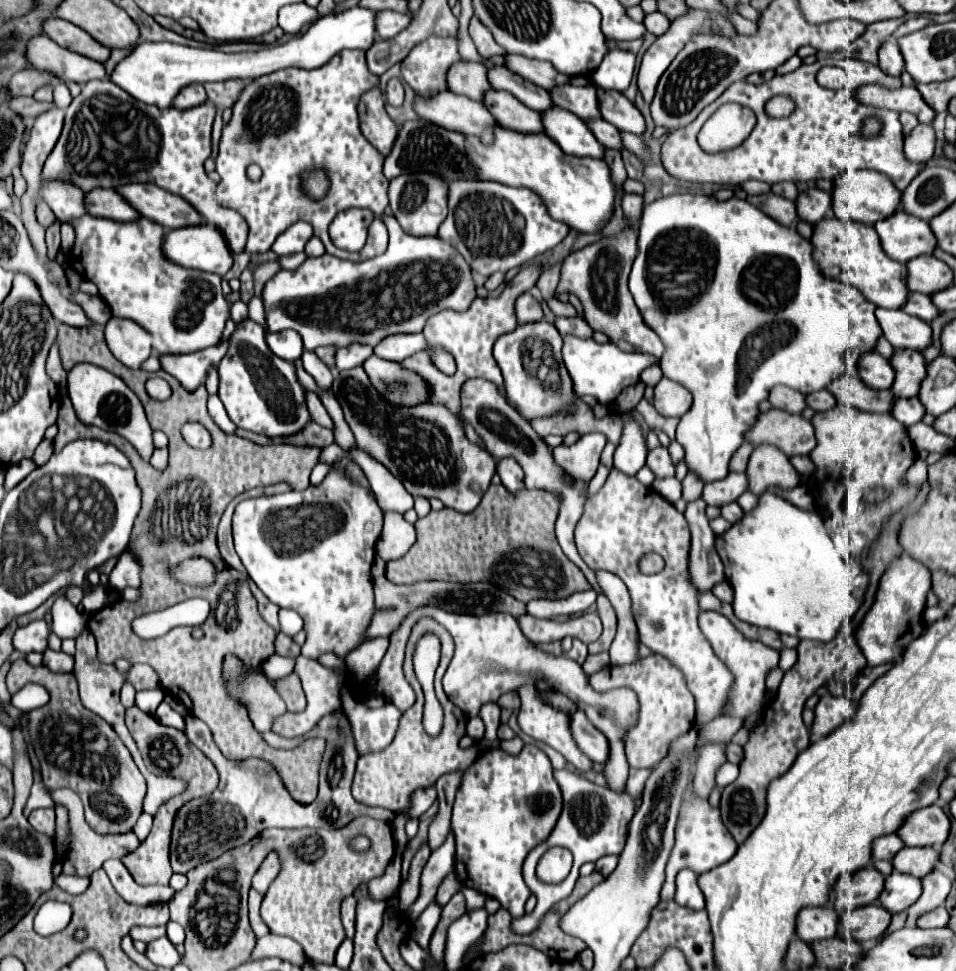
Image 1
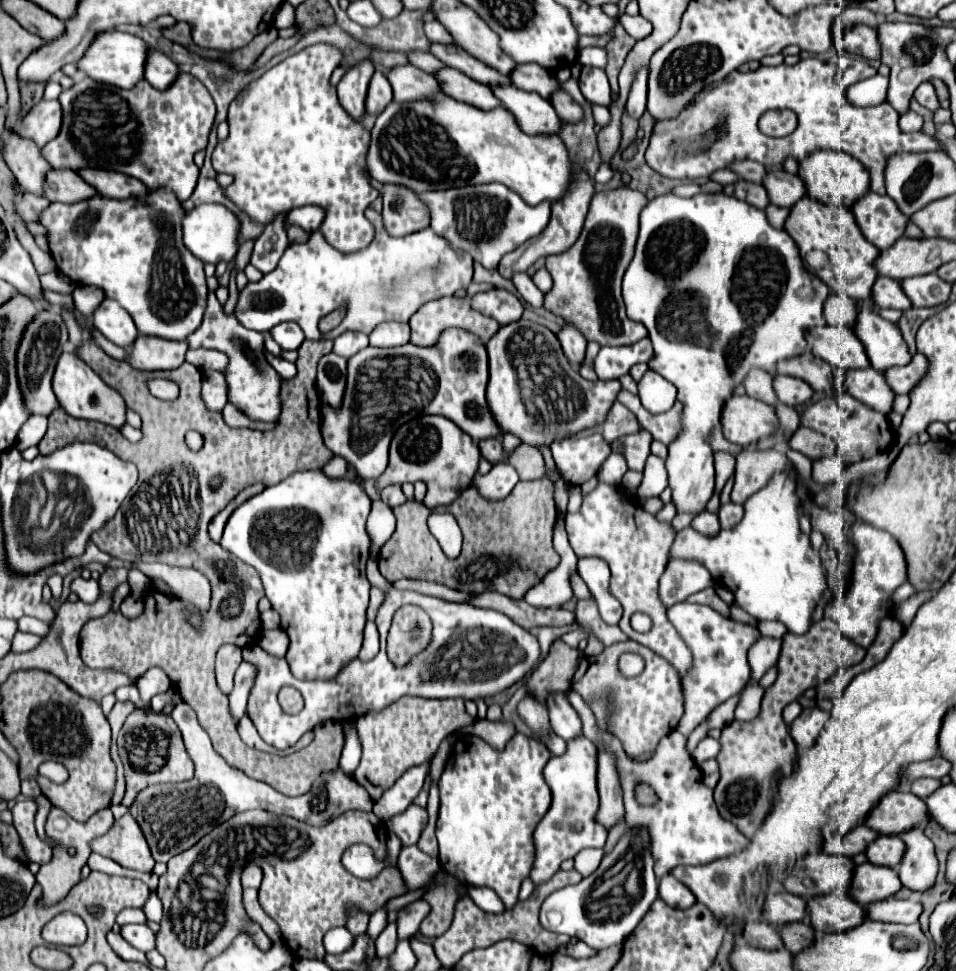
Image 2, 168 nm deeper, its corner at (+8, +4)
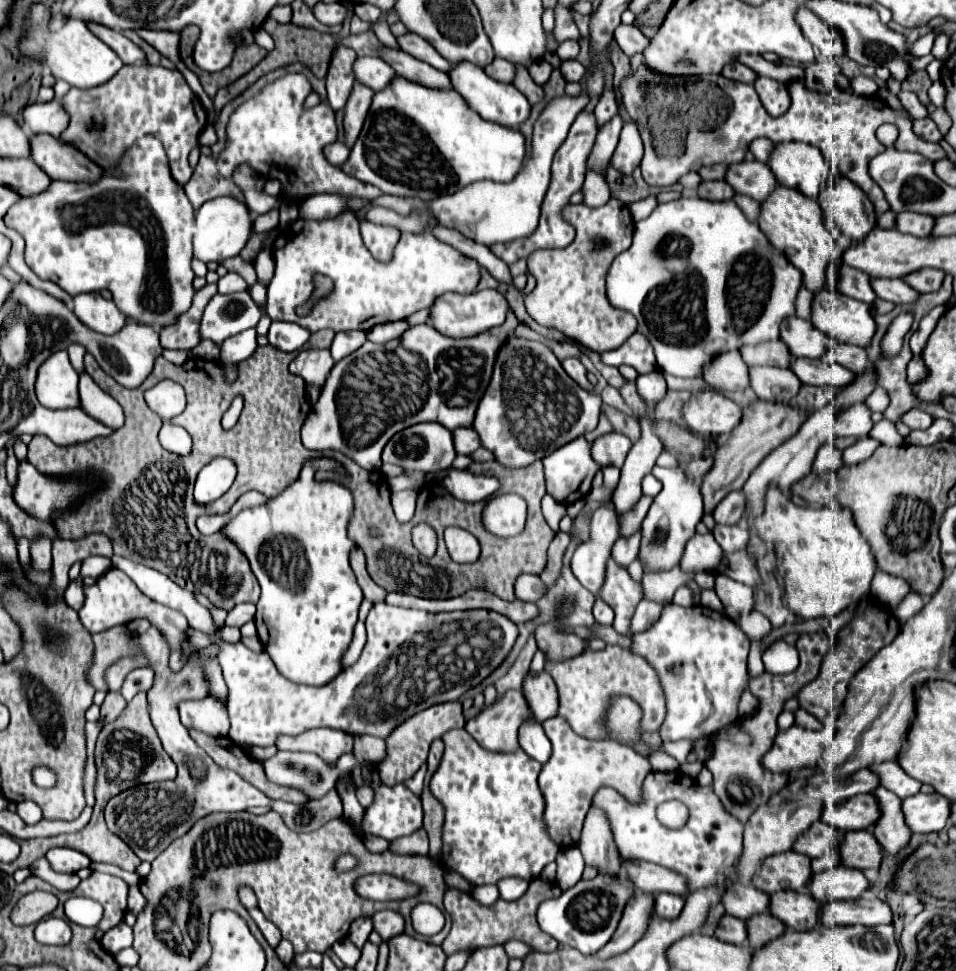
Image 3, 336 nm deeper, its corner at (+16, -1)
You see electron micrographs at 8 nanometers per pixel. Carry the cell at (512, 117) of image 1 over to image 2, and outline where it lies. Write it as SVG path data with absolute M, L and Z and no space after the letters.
M440 68L434 78L438 80L442 92L452 96L454 100L472 104L482 110L492 110L492 108L500 106L500 102L496 100L496 96L492 94L492 90L486 84L480 84L480 82L464 76L460 70Z

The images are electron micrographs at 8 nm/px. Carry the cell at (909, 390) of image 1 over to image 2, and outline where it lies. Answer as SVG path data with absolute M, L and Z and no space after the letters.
M872 300L856 302L856 320L852 332L864 344L870 366L878 372L884 372L884 368L890 366L904 366L912 360L908 346L900 336L900 330L896 328L896 324L884 320L876 312Z

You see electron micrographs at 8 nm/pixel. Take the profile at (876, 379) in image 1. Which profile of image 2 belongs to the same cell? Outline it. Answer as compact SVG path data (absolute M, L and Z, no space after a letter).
M818 326L808 330L806 340L810 344L810 352L822 360L826 360L832 366L838 368L864 368L870 366L868 364L868 356L864 352L864 346L860 344L860 340L856 340L856 336L852 336L852 330L846 326Z

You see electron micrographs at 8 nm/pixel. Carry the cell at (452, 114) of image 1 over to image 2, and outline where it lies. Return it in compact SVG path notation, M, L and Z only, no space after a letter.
M412 64L392 66L388 70L386 78L396 94L396 102L432 98L436 92L440 92L440 86L434 80L434 76L420 72L420 68L412 66Z

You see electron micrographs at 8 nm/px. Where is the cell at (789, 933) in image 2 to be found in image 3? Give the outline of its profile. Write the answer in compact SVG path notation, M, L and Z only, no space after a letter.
M762 913L758 917L752 917L746 923L746 927L748 927L748 943L754 949L762 949L764 945L774 941L776 937L784 935L784 931L786 931L786 925L780 919L772 917L770 913Z

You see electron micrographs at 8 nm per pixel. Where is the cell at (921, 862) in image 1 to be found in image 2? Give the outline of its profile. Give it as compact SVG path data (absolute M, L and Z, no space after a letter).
M880 834L876 840L872 840L864 850L868 862L876 866L896 866L902 860L904 854L904 842L898 836L884 836Z

